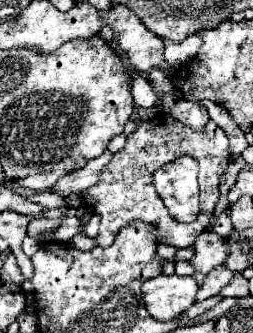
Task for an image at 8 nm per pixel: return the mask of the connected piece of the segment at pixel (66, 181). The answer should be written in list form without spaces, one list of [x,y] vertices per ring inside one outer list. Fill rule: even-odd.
[[[106,150],[100,158],[88,162],[84,168],[64,174],[64,176],[56,182],[56,186],[52,188],[52,192],[60,192],[60,194],[64,194],[64,196],[70,196],[70,194],[74,194],[74,192],[88,190],[90,186],[94,186],[94,184],[100,180],[102,168],[106,168],[112,158],[114,158],[114,154]]]

